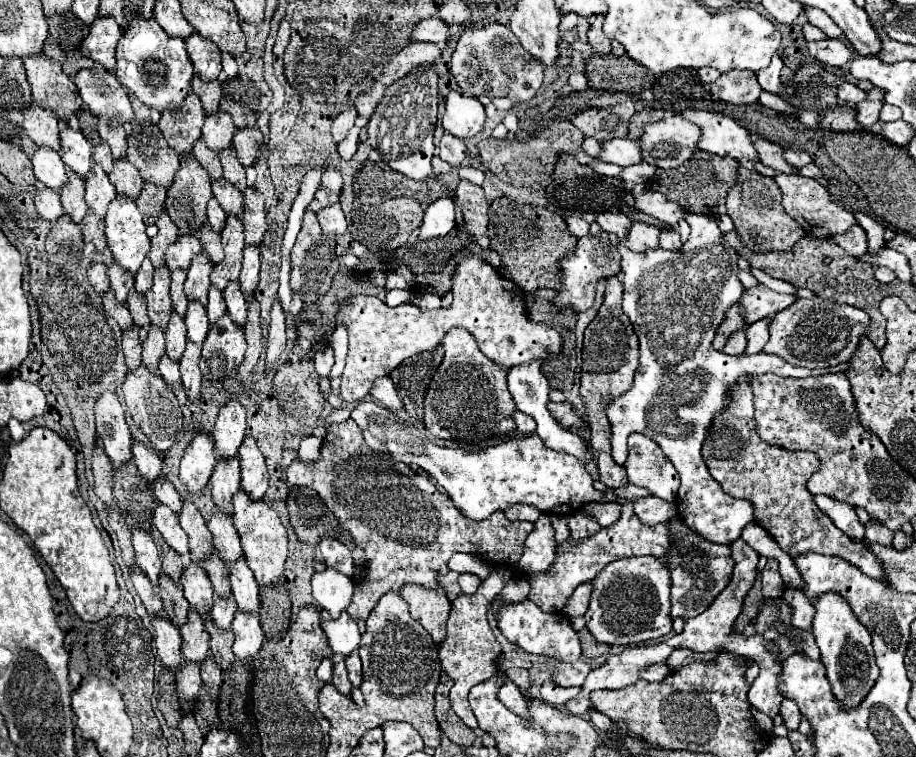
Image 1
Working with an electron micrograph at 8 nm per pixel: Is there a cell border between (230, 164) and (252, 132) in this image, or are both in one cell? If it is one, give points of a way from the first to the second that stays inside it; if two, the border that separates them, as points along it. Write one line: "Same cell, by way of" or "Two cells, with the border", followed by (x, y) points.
Two cells, with the border (233, 146), (234, 149), (237, 151), (237, 156), (240, 160), (240, 163), (245, 168)

